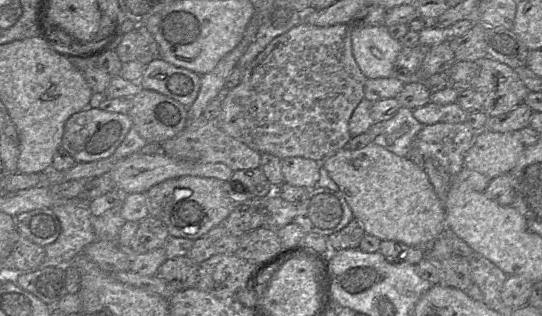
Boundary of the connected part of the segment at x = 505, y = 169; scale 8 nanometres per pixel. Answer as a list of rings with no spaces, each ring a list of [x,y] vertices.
[[[478,131],[471,148],[464,157],[463,167],[477,171],[488,179],[509,173],[516,165],[525,145],[516,138],[515,132]]]

